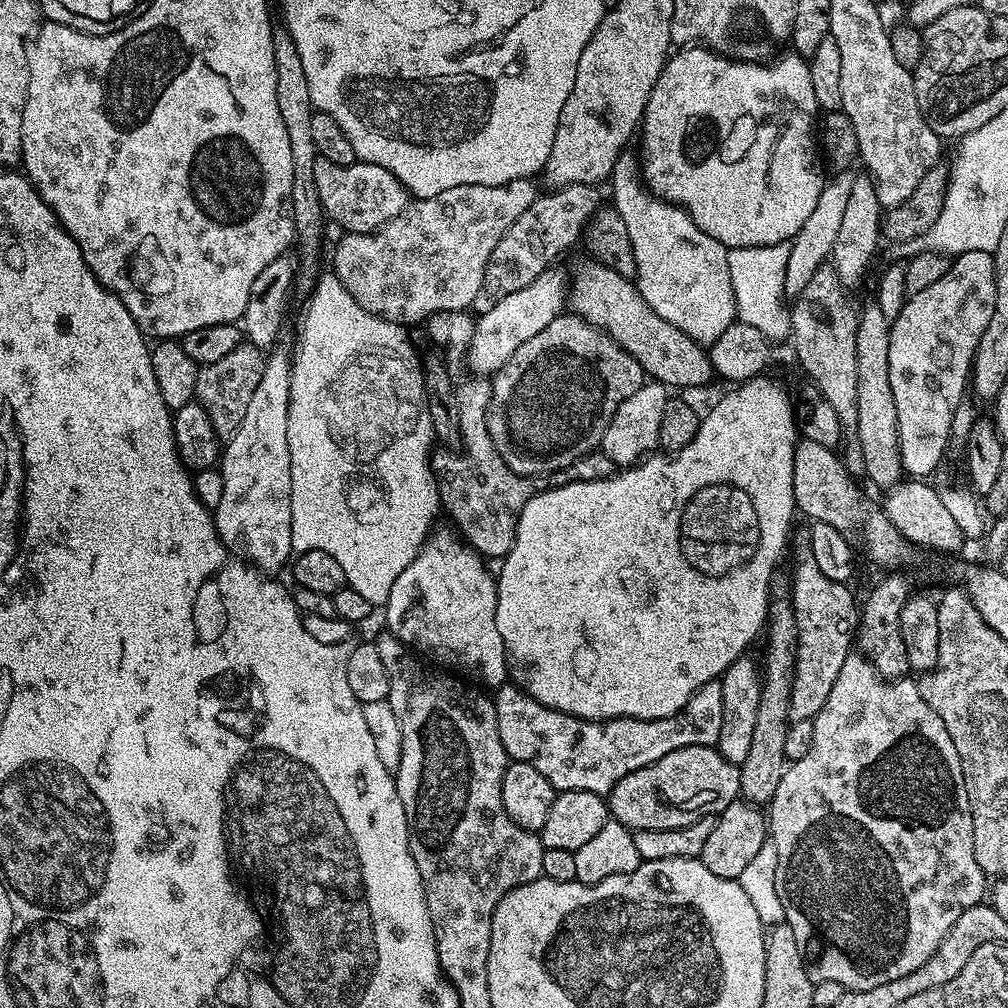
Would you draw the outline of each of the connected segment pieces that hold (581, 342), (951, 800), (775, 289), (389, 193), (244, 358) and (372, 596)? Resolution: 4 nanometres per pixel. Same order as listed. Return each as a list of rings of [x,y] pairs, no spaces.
[[[559,314],[553,318],[550,326],[546,326],[546,330],[542,330],[542,334],[534,334],[534,338],[522,342],[522,346],[518,346],[518,350],[514,350],[514,354],[510,354],[508,361],[495,372],[491,381],[492,393],[488,403],[486,422],[498,454],[506,462],[506,466],[510,466],[510,470],[514,470],[519,476],[542,476],[562,470],[573,464],[575,460],[581,460],[589,452],[597,451],[606,434],[606,426],[610,426],[610,418],[614,418],[618,406],[622,406],[622,402],[626,402],[626,398],[630,398],[630,394],[635,394],[644,385],[646,375],[639,362],[612,340],[607,333],[600,331],[599,328],[593,328],[590,322],[586,322],[581,316]]]
[[[850,654],[846,662],[842,662],[842,670],[838,670],[838,678],[834,682],[834,690],[830,690],[830,698],[826,698],[820,713],[811,719],[814,740],[810,750],[785,767],[778,790],[770,799],[770,842],[778,850],[776,885],[778,898],[782,898],[784,923],[790,926],[790,930],[794,930],[794,938],[798,938],[800,949],[807,949],[809,953],[816,952],[820,948],[820,940],[824,943],[824,953],[820,956],[820,968],[824,972],[821,973],[829,980],[842,982],[845,990],[850,992],[870,990],[918,970],[918,966],[926,963],[948,937],[954,922],[958,922],[958,918],[962,918],[966,910],[981,903],[986,896],[986,873],[982,866],[978,866],[978,858],[974,858],[972,807],[958,750],[954,750],[954,742],[942,718],[938,718],[938,714],[922,698],[919,683],[915,679],[895,681],[885,687],[876,683],[872,676],[875,671],[871,662],[859,654]]]
[[[786,240],[766,246],[729,248],[728,250],[730,282],[734,286],[736,315],[739,323],[754,326],[754,330],[762,330],[762,334],[769,342],[784,339],[787,341],[792,330],[791,315],[786,307],[784,290],[791,250],[792,245]]]
[[[317,156],[314,162],[314,179],[318,186],[318,198],[323,208],[323,215],[333,220],[338,227],[344,228],[345,233],[350,232],[375,232],[381,224],[385,224],[390,218],[394,218],[404,207],[410,203],[409,189],[405,188],[390,170],[382,170],[382,166],[357,162],[346,166],[334,166],[334,162],[326,162],[326,158]]]
[[[241,342],[237,348],[230,350],[230,354],[226,354],[226,358],[203,365],[197,371],[195,399],[198,404],[200,400],[199,407],[210,418],[217,437],[231,438],[238,430],[242,418],[246,418],[246,406],[250,406],[250,398],[254,398],[258,382],[262,382],[265,363],[266,356],[261,349],[253,344]]]
[[[368,316],[365,320],[302,320],[300,350],[292,365],[292,381],[288,395],[288,421],[286,422],[286,442],[290,446],[290,514],[292,515],[292,551],[299,554],[306,550],[326,550],[342,566],[348,579],[347,587],[358,590],[366,602],[374,606],[387,605],[390,590],[398,582],[398,574],[414,562],[430,533],[436,515],[441,515],[440,488],[436,485],[436,473],[432,470],[434,437],[430,410],[428,409],[427,390],[424,389],[424,369],[422,357],[416,353],[412,340],[408,337],[407,327],[381,320],[379,316]]]

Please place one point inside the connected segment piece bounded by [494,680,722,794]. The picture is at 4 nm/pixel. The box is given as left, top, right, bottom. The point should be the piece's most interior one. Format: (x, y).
(576, 755)

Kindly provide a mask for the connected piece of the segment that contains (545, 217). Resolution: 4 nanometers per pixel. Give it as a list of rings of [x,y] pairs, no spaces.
[[[571,184],[565,188],[548,190],[548,193],[537,195],[530,207],[525,210],[520,217],[498,238],[498,246],[494,246],[494,254],[490,254],[488,264],[484,268],[484,281],[480,287],[480,292],[474,298],[472,308],[477,313],[484,313],[490,310],[500,299],[505,298],[522,287],[530,286],[532,282],[543,272],[549,271],[553,267],[555,260],[571,246],[572,243],[581,239],[590,218],[597,211],[596,207],[600,202],[599,187],[590,184]]]

